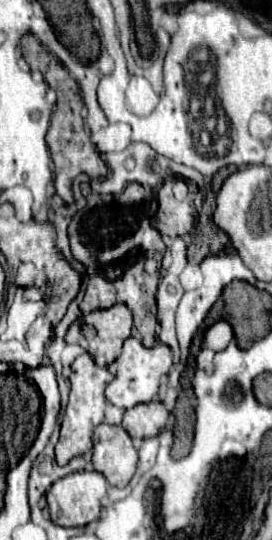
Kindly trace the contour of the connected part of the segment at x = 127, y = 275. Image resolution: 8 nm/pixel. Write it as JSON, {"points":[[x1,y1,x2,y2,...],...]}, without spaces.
{"points":[[131,183,123,193,115,197,89,199,87,207,79,211,69,225,71,253,73,249,79,249,79,245,85,245,85,255,81,255,81,259,73,253,73,257,85,265,89,275,81,311,89,313,97,309,109,309,115,303,125,303,133,313,135,327,141,333,145,347,151,347,155,343,155,293,161,277,161,259,165,253,165,243,159,231,151,225,155,211,157,199,139,183]]}

